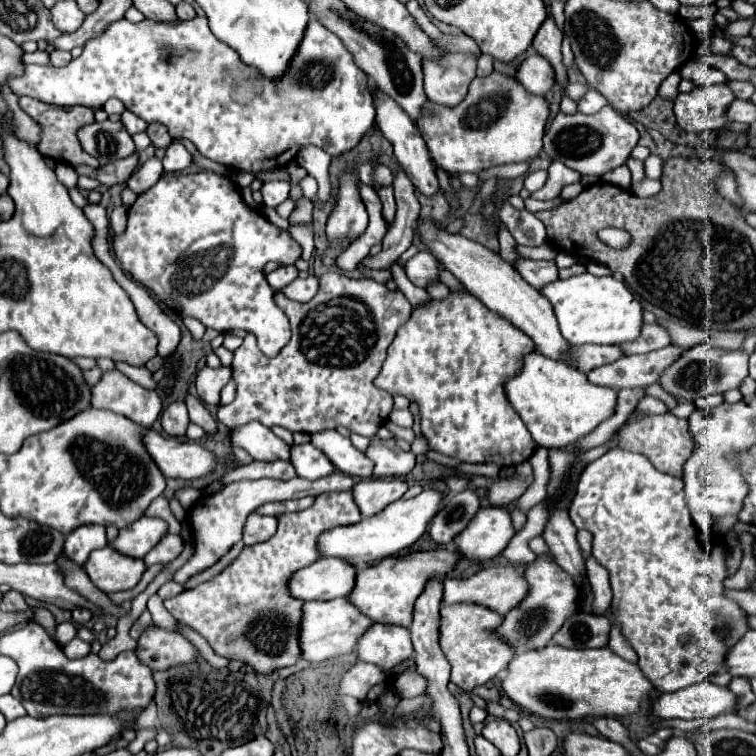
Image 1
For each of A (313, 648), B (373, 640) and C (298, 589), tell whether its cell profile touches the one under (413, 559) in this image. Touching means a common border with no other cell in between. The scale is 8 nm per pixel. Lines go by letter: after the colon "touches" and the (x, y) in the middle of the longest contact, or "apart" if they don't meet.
A: touches (360, 610)
B: touches (392, 624)
C: touches (354, 583)

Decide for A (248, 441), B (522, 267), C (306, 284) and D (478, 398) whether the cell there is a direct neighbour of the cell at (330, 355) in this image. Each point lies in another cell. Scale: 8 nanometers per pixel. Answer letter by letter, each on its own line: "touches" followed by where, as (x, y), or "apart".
A: touches (249, 421)
B: apart
C: touches (299, 301)
D: touches (386, 356)

